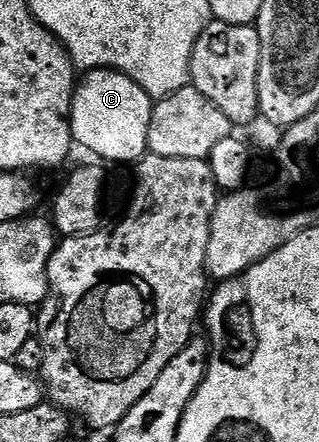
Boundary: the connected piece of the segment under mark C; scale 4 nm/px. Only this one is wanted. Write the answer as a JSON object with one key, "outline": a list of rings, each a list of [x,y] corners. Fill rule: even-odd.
{"outline":[[[94,68],[79,77],[72,94],[70,125],[72,138],[101,161],[113,160],[116,164],[139,161],[148,152],[148,130],[154,101],[140,86],[121,72],[108,68]]]}

